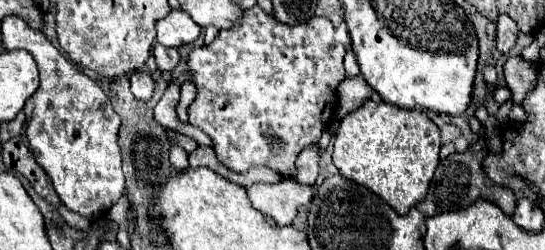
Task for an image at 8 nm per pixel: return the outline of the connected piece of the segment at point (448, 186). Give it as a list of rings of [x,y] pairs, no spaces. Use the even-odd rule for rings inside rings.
[[[478,140],[478,142],[472,142],[466,152],[456,152],[456,154],[444,158],[444,160],[440,160],[440,164],[434,172],[434,178],[430,182],[430,190],[428,190],[424,202],[420,202],[416,208],[424,216],[436,216],[436,214],[442,214],[442,212],[462,210],[462,208],[470,206],[474,200],[482,198],[482,200],[490,200],[492,204],[496,204],[506,216],[512,216],[514,208],[516,208],[516,198],[514,198],[512,190],[494,184],[486,176],[486,172],[482,170],[482,160],[484,160],[486,152],[488,152],[486,142]]]

